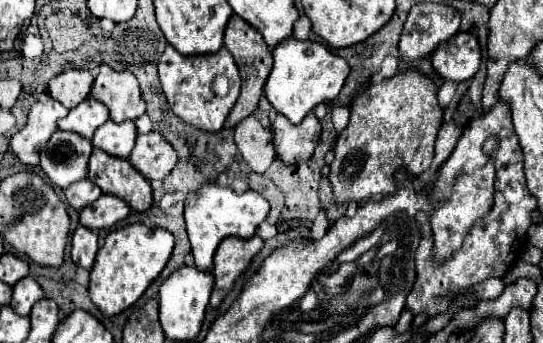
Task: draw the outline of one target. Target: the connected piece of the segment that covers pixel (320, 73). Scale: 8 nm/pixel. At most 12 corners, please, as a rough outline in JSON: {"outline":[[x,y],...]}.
{"outline":[[324,44],[274,48],[264,92],[292,124],[340,94],[348,62]]}

